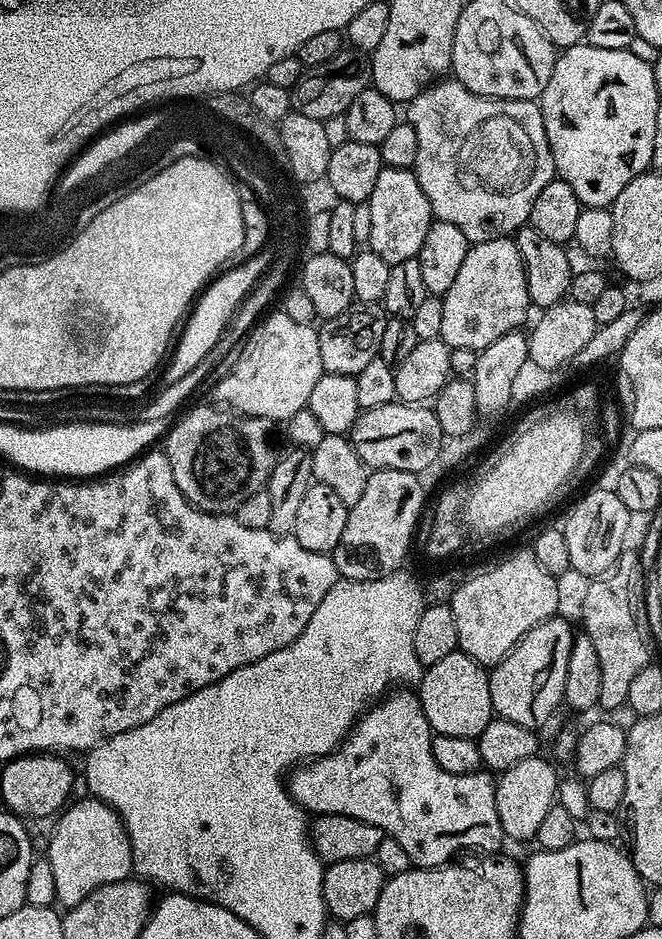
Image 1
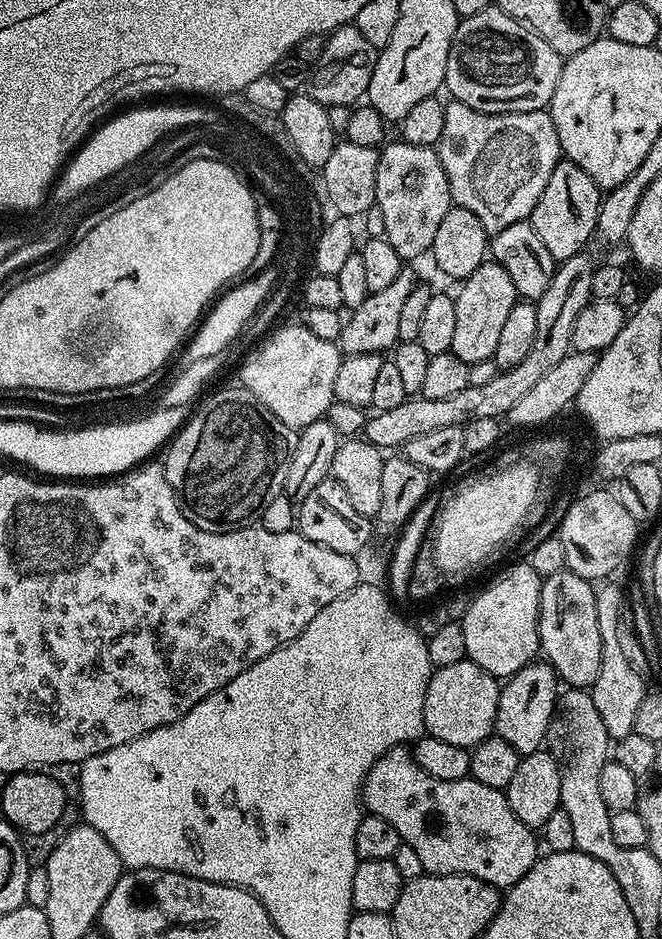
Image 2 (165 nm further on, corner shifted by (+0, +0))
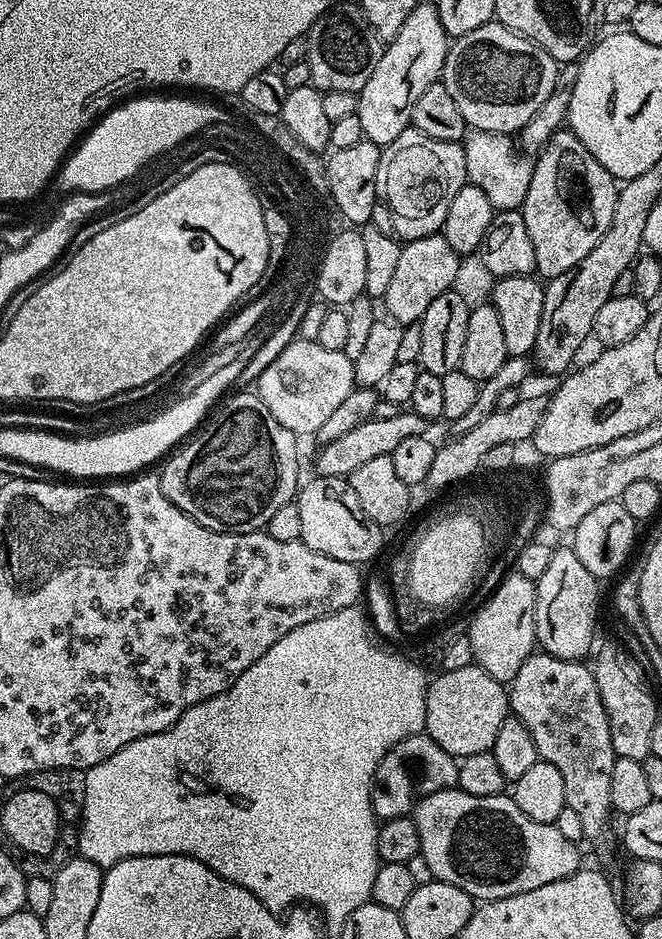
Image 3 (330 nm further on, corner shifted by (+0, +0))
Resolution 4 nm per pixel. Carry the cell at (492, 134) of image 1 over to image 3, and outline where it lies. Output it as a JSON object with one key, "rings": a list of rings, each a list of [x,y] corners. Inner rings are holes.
{"rings":[[[473,131],[462,147],[466,154],[467,183],[478,186],[478,190],[490,198],[493,209],[519,209],[526,198],[526,190],[530,190],[533,161],[521,151],[517,141],[503,132]]]}

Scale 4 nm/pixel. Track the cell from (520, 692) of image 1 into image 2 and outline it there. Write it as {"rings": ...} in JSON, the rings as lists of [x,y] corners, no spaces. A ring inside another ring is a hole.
{"rings":[[[533,662],[518,670],[501,687],[496,711],[495,735],[501,736],[521,756],[539,752],[548,739],[548,728],[558,708],[558,677],[546,662]]]}

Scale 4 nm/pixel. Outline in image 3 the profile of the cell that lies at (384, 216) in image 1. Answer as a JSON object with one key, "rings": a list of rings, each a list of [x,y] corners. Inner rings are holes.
{"rings":[[[409,126],[394,142],[383,145],[376,191],[394,218],[395,235],[407,242],[435,236],[443,229],[446,210],[467,178],[466,154],[459,143],[435,140]]]}

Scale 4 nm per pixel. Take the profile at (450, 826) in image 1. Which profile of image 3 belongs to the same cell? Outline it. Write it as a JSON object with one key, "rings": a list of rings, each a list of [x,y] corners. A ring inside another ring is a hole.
{"rings":[[[458,787],[438,790],[418,801],[410,817],[418,828],[418,838],[421,839],[419,855],[428,867],[427,875],[433,880],[458,886],[458,890],[466,890],[466,894],[470,894],[476,902],[526,894],[526,890],[538,890],[538,886],[558,882],[558,878],[566,878],[579,872],[582,867],[581,849],[572,844],[570,838],[565,838],[555,824],[543,824],[534,822],[534,818],[526,818],[508,794],[478,798],[478,794],[466,794]]]}

